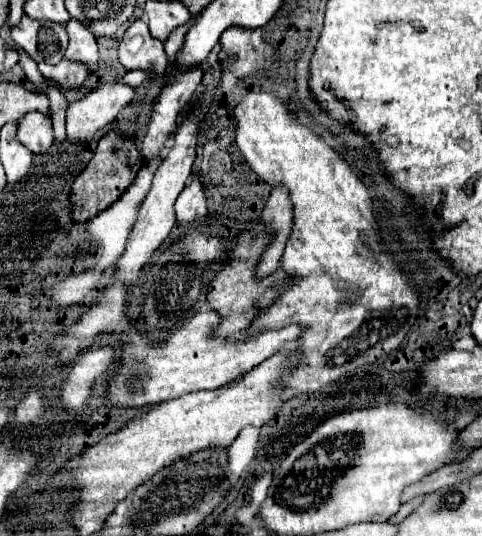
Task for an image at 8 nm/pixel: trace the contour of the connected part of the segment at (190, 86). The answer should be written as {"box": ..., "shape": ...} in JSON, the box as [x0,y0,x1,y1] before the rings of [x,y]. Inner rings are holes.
{"box":[142,20,204,164],"shape":[[[190,20],[184,26],[176,28],[174,32],[170,32],[168,40],[164,42],[164,50],[166,50],[166,56],[168,56],[168,68],[166,68],[166,74],[162,78],[162,88],[160,88],[158,96],[152,100],[152,118],[150,118],[148,130],[146,130],[144,138],[142,138],[142,154],[148,160],[148,164],[154,158],[162,156],[164,146],[170,142],[170,138],[172,138],[172,134],[174,134],[174,130],[178,126],[178,118],[180,118],[182,110],[186,110],[190,106],[190,96],[194,96],[194,92],[198,90],[198,84],[202,82],[202,76],[204,76],[200,64],[198,66],[182,66],[182,64],[178,64],[178,54],[182,50],[184,36],[186,36],[186,32],[190,30],[192,24],[194,24],[194,20]]]}

